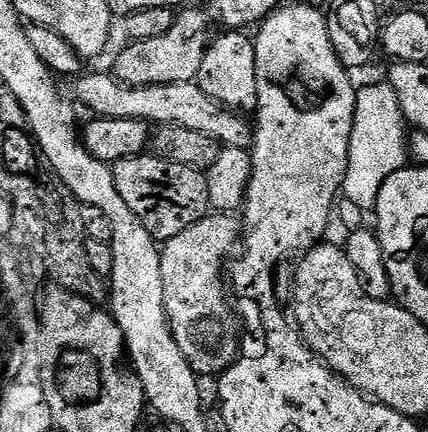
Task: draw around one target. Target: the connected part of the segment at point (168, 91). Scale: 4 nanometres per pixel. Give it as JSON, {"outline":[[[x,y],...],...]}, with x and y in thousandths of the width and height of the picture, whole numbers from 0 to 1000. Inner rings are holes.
{"outline":[[[192,171],[178,185],[180,220],[175,229],[192,250],[210,248],[215,264],[250,275],[334,275],[353,289],[407,285],[437,299],[456,299],[456,308],[484,308],[526,340],[589,343],[596,294],[582,285],[570,264],[526,248],[512,234],[474,215],[458,188],[449,192],[393,192],[390,197],[353,197],[350,201],[304,201],[280,183],[255,174]]]}

